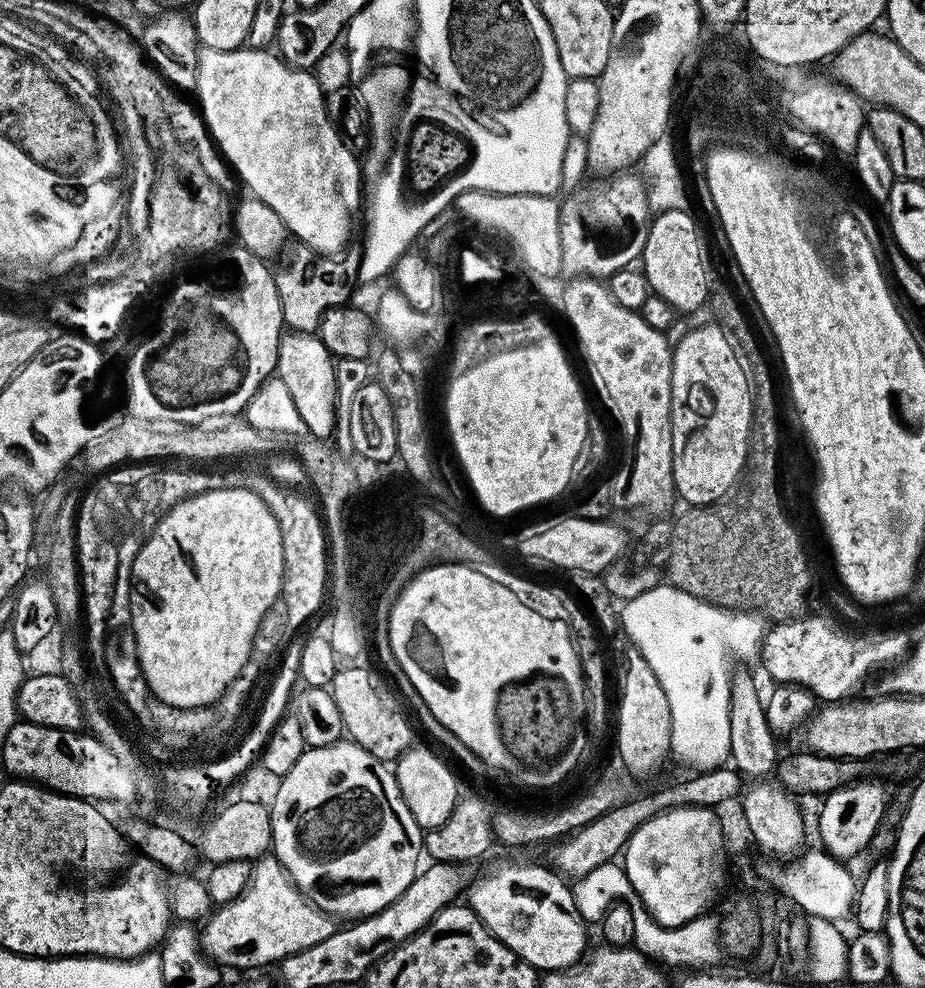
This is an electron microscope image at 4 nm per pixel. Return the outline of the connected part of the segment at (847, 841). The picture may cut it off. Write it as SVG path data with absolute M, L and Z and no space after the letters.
M863 778L855 783L846 784L843 787L834 789L823 797L824 805L820 808L820 817L816 820L816 828L820 831L819 842L825 852L834 859L841 862L848 862L851 856L856 856L876 836L880 823L884 820L884 811L888 808L888 792L873 778Z

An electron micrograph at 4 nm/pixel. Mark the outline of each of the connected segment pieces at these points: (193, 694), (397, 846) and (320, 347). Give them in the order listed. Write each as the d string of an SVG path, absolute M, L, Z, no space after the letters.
M223 488L210 490L188 500L175 504L169 512L165 512L156 527L147 533L148 541L140 548L140 553L132 560L132 593L128 596L128 608L132 611L130 627L138 642L138 662L150 690L161 702L171 708L207 708L215 705L227 692L229 684L236 681L236 675L252 655L253 640L262 616L269 610L270 604L281 597L284 578L284 560L282 534L278 530L278 522L274 514L262 502L257 492L245 488Z
M351 742L331 744L306 750L288 773L279 777L277 784L280 785L276 788L276 797L270 801L270 848L280 867L292 879L292 885L315 908L344 922L363 920L366 916L378 915L414 882L421 867L426 832L418 826L414 814L410 814L395 771L385 761Z
M289 331L281 339L277 351L275 375L286 384L298 414L307 428L307 435L328 440L338 427L336 418L336 363L333 355L320 340L319 335Z

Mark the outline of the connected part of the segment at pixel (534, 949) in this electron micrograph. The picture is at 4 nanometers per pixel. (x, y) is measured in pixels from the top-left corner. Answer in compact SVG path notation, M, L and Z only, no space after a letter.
M502 866L492 874L473 881L469 887L468 906L484 925L491 930L503 944L514 950L520 958L537 971L564 971L575 967L585 955L585 923L580 918L569 883L553 869L542 866Z

